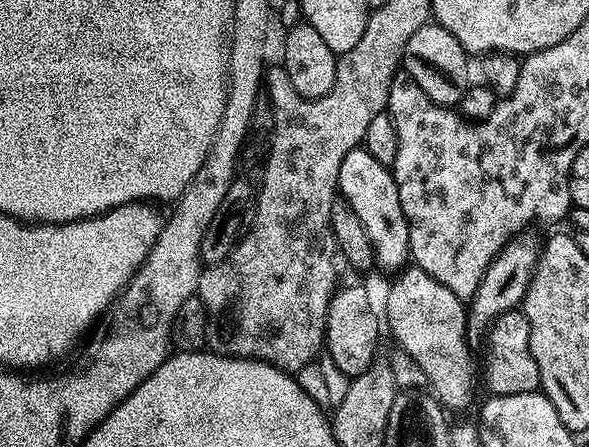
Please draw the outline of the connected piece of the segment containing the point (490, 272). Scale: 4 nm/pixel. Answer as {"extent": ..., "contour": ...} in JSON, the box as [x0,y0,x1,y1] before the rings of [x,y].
{"extent":[467,231,542,342],"contour":[[[530,231],[521,232],[502,246],[495,259],[486,267],[486,271],[478,283],[478,291],[474,291],[472,300],[467,302],[469,342],[483,342],[487,338],[493,323],[503,313],[517,308],[523,302],[542,248],[541,238],[538,239],[534,234],[528,232]]]}

